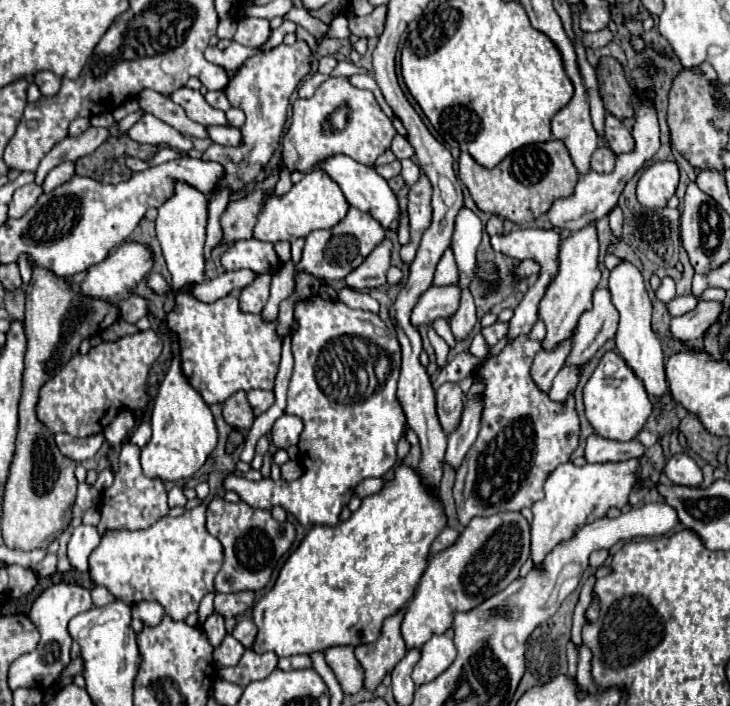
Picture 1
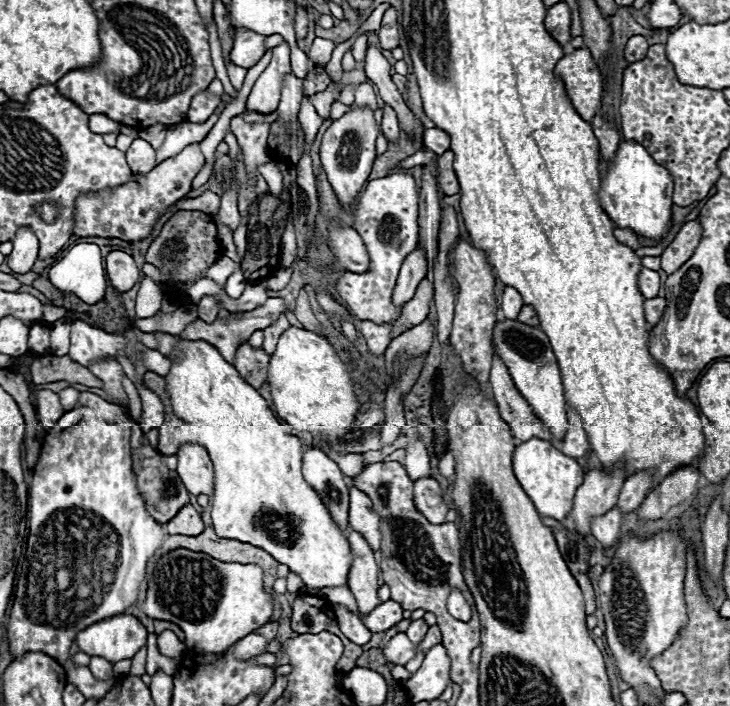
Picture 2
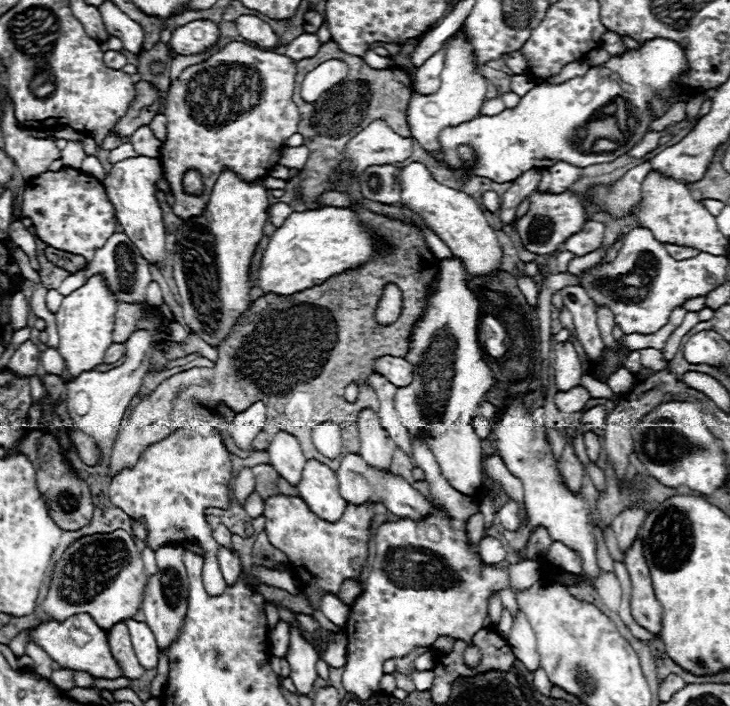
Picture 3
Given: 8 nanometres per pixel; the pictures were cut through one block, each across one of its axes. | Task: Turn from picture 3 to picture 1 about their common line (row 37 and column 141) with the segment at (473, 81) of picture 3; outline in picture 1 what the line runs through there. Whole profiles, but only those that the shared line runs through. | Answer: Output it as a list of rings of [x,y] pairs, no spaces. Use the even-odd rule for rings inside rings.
[[[164,320],[158,322],[158,332],[166,334],[170,340],[172,362],[170,362],[170,370],[166,378],[160,382],[158,398],[154,402],[152,420],[150,420],[152,438],[142,448],[140,462],[142,462],[142,470],[146,476],[160,478],[164,482],[174,482],[174,480],[192,478],[202,468],[202,464],[208,460],[208,456],[216,448],[218,432],[216,432],[216,424],[214,424],[208,404],[200,398],[200,394],[188,384],[188,380],[182,374],[180,348],[178,348],[178,342],[172,338],[172,332]]]

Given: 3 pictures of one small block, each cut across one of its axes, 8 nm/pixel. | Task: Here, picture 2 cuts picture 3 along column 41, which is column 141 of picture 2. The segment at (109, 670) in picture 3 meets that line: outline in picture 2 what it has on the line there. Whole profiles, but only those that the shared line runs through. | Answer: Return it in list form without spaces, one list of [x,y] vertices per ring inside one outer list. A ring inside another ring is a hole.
[[[112,616],[84,628],[76,644],[90,656],[102,656],[110,662],[132,658],[146,644],[146,628],[134,616]]]

